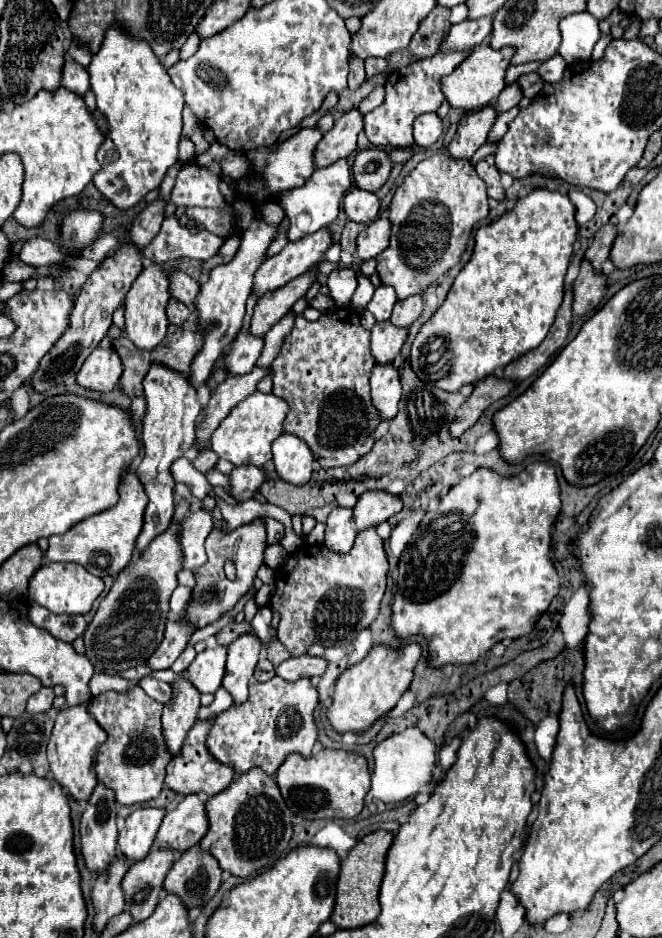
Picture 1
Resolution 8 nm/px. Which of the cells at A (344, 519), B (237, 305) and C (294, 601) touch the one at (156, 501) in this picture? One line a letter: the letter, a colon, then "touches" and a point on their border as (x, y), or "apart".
A: apart
B: touches (190, 381)
C: apart

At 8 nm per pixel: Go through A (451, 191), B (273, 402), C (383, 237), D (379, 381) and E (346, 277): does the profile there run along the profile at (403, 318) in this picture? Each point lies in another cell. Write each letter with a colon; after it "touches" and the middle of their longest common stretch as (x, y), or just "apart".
A: touches (410, 294)
B: apart
C: apart
D: apart
E: apart

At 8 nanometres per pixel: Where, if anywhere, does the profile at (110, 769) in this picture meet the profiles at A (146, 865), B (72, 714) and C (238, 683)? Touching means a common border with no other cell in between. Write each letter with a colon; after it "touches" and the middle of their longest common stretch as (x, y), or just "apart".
A: apart
B: touches (105, 739)
C: apart

